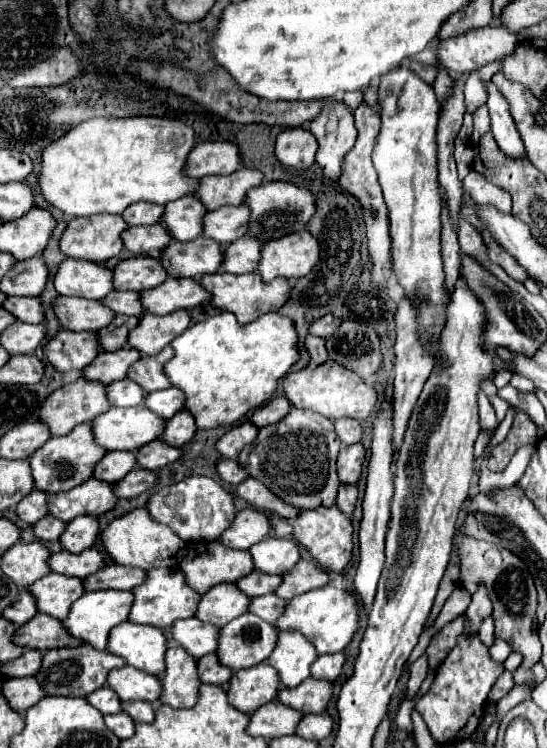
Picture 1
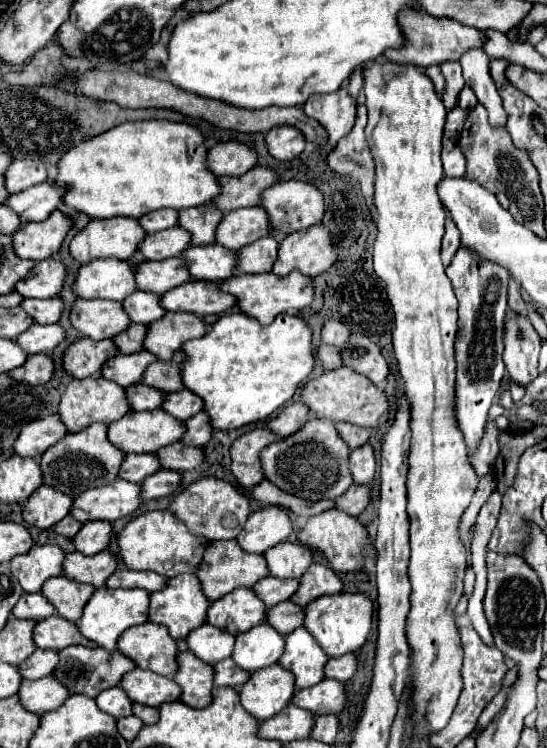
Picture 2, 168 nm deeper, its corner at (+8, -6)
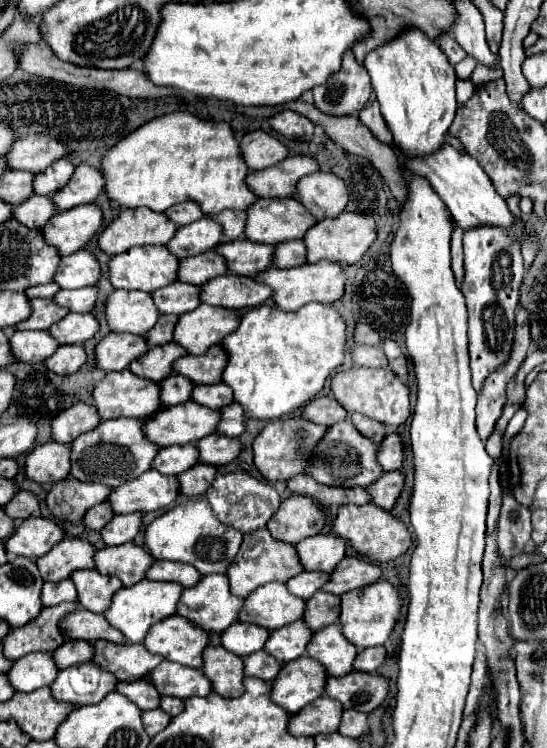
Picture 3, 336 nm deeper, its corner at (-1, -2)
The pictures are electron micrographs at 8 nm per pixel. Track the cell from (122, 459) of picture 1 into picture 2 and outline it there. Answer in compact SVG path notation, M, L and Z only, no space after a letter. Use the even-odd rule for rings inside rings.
M125 454L123 464L119 468L119 478L141 484L141 480L145 480L145 476L157 472L159 468L161 466L159 466L159 460L155 454Z

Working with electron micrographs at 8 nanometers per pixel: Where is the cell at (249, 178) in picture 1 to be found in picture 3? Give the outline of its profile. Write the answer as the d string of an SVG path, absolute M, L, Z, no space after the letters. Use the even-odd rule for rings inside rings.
M288 156L286 160L258 170L250 172L246 182L250 184L250 190L254 190L260 198L288 198L294 196L296 184L302 176L314 174L320 170L320 164L314 158L308 156Z

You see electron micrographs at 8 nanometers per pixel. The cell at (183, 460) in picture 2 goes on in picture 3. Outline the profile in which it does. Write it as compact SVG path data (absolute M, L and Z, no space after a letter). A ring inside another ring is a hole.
M210 434L202 438L196 446L200 450L200 462L214 464L214 466L230 464L232 460L238 458L242 450L242 444L238 438L228 438L224 434Z

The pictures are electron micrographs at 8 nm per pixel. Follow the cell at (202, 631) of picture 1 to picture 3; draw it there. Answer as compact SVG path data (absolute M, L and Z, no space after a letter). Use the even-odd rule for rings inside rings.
M238 622L232 624L226 632L222 632L222 646L238 656L248 656L252 652L262 650L268 636L270 636L268 628L248 622Z

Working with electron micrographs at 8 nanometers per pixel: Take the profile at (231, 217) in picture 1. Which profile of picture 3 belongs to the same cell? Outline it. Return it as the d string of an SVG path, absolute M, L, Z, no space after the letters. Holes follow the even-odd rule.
M260 198L258 204L254 204L254 208L246 210L248 214L248 224L246 224L246 238L250 238L252 242L258 244L280 244L280 242L288 242L288 240L300 240L306 236L306 232L318 222L302 202L298 202L296 198Z

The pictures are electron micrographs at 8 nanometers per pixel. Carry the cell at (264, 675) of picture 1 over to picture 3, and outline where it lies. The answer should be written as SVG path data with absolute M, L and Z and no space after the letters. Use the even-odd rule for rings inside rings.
M300 656L298 660L286 662L278 678L272 682L272 700L290 714L296 714L324 694L326 678L328 672L318 660Z

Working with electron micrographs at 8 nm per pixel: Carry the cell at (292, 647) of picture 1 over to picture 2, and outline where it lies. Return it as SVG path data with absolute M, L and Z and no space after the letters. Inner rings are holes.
M295 628L285 636L285 652L279 658L279 664L295 676L295 688L309 688L323 680L323 666L329 660L321 652L319 644L313 642L305 628Z

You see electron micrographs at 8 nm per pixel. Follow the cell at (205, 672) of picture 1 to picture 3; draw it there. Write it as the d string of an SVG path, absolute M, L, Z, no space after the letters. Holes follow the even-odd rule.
M254 652L246 656L246 676L256 676L262 680L274 680L282 670L282 662L278 662L268 652Z

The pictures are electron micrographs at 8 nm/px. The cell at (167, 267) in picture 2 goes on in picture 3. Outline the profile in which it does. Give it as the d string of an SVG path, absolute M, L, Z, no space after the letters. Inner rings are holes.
M210 250L210 252L204 252L200 256L180 260L178 278L182 282L190 282L190 284L206 284L208 280L222 276L226 272L228 272L226 258L220 256L218 252ZM190 270L194 270L194 272L190 272Z

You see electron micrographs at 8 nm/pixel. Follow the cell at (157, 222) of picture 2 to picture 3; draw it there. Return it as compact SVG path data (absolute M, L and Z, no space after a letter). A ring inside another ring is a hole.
M196 202L176 204L176 206L168 208L164 214L166 214L176 226L186 226L186 224L192 224L192 222L204 218L204 212L198 208Z

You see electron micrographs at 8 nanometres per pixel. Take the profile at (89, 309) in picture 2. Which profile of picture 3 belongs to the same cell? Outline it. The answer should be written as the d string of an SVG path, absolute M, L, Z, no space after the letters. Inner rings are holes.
M116 290L106 304L106 320L114 332L148 334L158 316L152 296L142 290Z

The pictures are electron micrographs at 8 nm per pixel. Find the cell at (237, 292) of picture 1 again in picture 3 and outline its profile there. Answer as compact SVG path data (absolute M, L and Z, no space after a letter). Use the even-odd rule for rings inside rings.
M316 262L316 264L304 264L298 268L268 268L256 276L256 282L268 284L274 288L274 302L282 310L298 310L304 304L310 302L322 302L322 304L332 304L344 296L344 284L346 284L346 272L342 264L336 262Z

